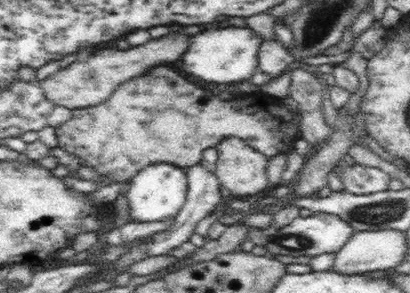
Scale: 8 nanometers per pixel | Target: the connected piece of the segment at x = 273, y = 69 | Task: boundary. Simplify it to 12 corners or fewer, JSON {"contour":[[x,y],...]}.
{"contour":[[277,36],[262,39],[258,70],[279,77],[295,60]]}

